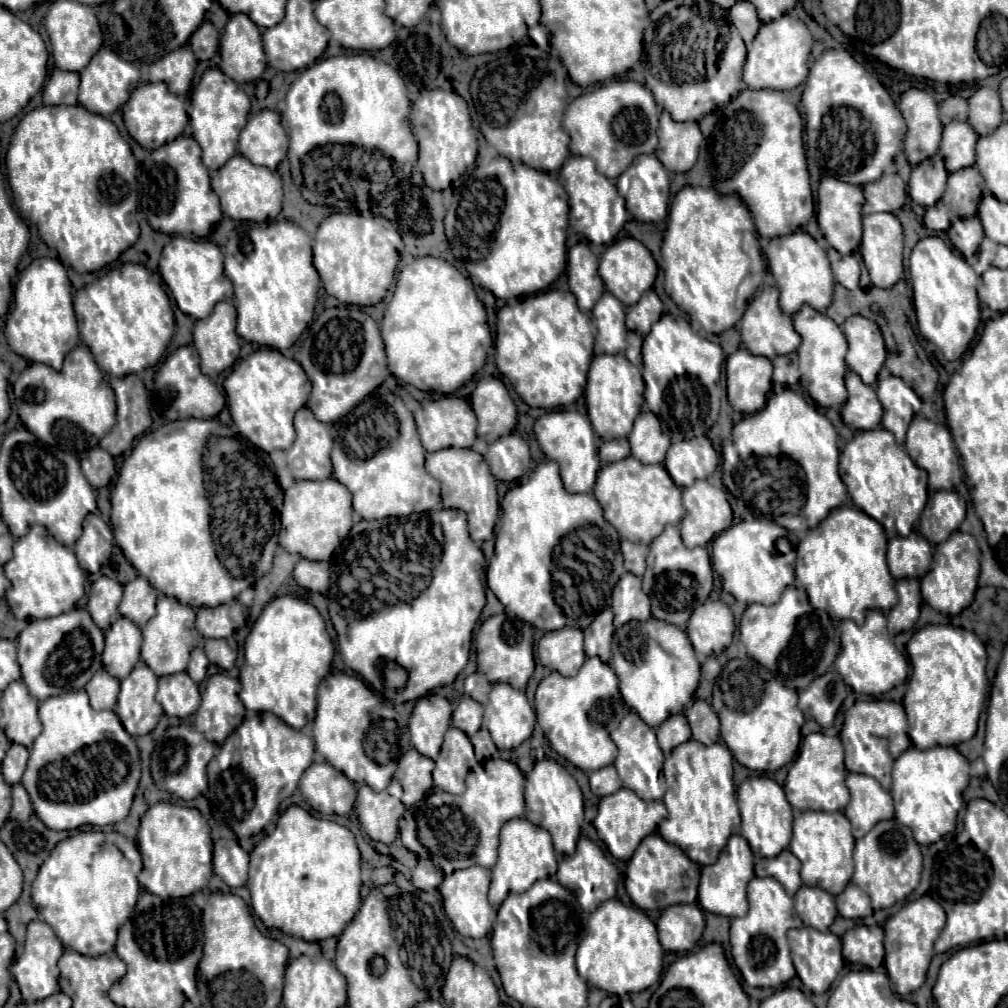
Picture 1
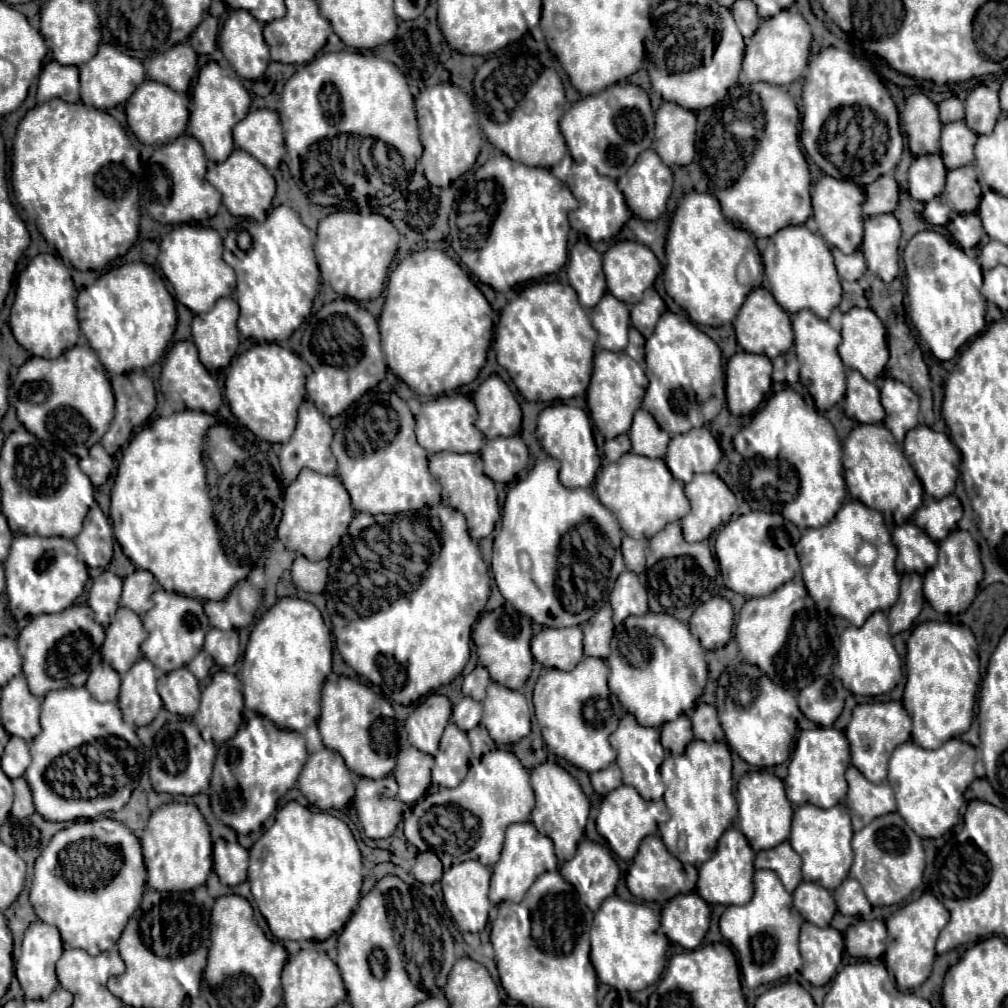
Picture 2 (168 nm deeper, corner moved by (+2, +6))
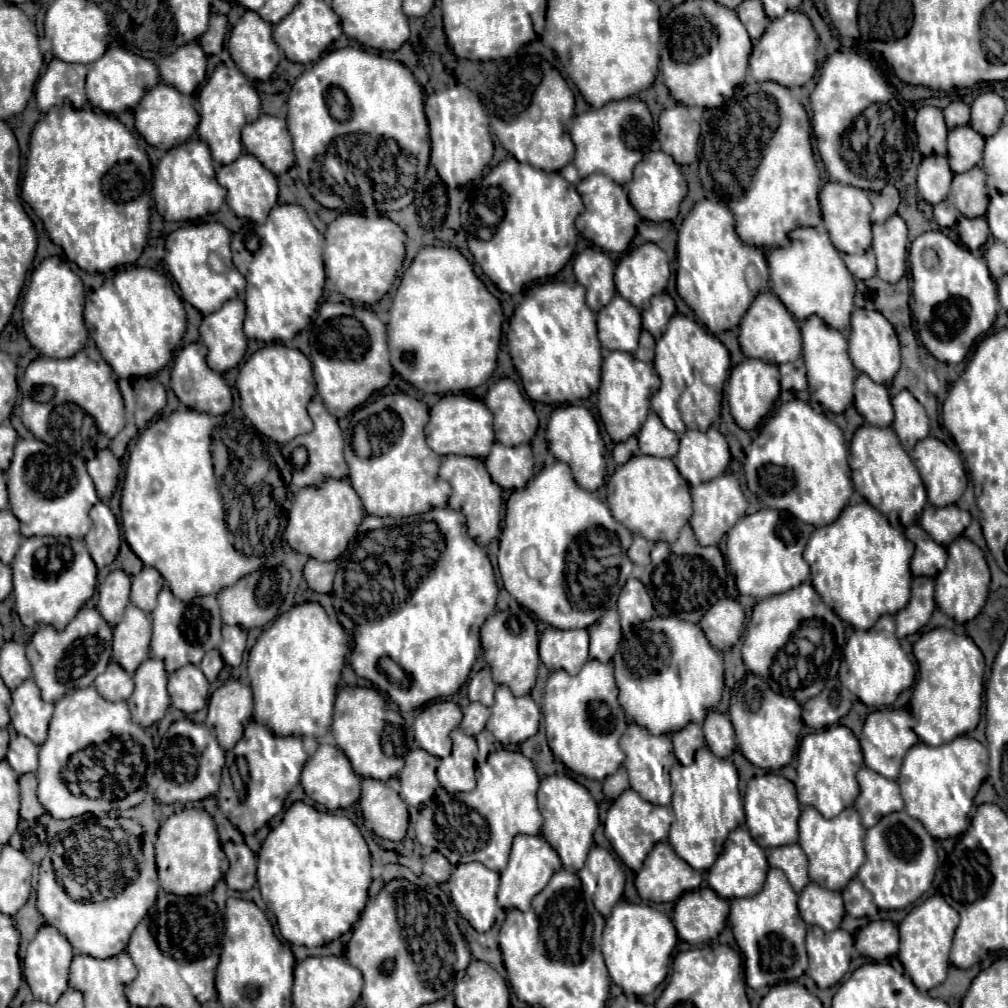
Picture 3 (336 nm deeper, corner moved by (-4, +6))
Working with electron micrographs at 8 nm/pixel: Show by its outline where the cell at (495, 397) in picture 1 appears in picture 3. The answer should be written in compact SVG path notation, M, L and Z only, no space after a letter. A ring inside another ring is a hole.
M510 378L498 380L486 394L484 404L494 414L496 440L504 446L532 442L538 430L538 418L528 400L524 400L518 384Z

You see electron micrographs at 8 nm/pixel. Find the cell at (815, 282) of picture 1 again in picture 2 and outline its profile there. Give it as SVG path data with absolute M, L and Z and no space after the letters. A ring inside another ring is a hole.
M788 226L770 236L762 260L772 286L774 300L786 312L798 312L808 308L826 320L830 312L840 304L842 288L830 248L822 236L812 234L806 226Z

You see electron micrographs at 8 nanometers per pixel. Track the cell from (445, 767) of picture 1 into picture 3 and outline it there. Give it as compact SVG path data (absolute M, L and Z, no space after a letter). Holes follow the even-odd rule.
M456 728L450 738L454 742L452 754L440 760L436 770L438 780L448 792L468 792L476 786L476 740L464 734L460 728Z

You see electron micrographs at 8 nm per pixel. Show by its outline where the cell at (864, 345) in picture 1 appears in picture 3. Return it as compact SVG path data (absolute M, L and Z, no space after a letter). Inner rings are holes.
M854 310L852 312L852 330L848 336L850 342L850 358L854 366L868 374L874 382L890 384L900 368L900 346L898 336L892 324L876 310Z

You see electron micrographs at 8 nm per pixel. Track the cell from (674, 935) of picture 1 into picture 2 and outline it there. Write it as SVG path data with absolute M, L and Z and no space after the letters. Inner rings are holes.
M696 892L678 894L662 908L660 934L670 942L694 950L710 924L710 906Z

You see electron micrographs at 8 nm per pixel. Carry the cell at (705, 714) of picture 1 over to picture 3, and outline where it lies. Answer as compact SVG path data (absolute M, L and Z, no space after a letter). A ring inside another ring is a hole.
M712 710L708 712L702 728L704 728L706 744L712 750L712 754L716 754L718 758L730 758L732 752L736 750L736 738L730 718L726 714Z

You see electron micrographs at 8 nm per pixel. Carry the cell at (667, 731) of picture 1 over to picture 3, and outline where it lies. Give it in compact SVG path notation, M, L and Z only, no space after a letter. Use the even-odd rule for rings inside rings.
M688 724L680 732L674 732L672 742L674 742L674 754L682 766L690 766L696 750L700 750L700 746L706 746L702 726L698 724Z

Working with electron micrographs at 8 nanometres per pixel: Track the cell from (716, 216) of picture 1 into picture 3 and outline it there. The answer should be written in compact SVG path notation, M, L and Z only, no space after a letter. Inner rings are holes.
M704 199L694 204L690 214L684 218L678 232L676 288L682 300L710 332L718 334L740 324L756 296L746 284L746 268L750 258L760 254L760 250L740 242L734 230L734 214L722 200Z

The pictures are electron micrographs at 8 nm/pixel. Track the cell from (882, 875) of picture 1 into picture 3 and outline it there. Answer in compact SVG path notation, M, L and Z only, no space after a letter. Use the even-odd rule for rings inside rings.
M904 810L884 816L864 838L866 862L858 870L858 880L870 890L880 910L902 910L914 904L932 884L936 872L936 842L924 826Z

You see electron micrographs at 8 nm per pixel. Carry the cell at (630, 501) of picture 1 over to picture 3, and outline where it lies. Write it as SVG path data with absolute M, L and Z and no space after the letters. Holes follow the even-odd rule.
M636 454L624 466L616 468L606 488L612 516L632 534L640 534L652 542L676 542L680 528L688 524L692 516L690 484L680 476L670 458Z

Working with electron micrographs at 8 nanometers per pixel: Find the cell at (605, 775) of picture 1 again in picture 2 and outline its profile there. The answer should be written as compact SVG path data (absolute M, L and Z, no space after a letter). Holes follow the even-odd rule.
M610 764L604 770L592 772L590 780L592 780L592 786L598 794L608 794L610 790L614 790L622 784L622 774L620 774L620 768L616 764Z

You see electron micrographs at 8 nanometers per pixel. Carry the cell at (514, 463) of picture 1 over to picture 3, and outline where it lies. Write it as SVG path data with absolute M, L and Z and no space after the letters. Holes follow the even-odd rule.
M496 442L484 464L492 476L492 482L496 482L504 490L524 488L534 470L530 444L500 446L500 442Z

